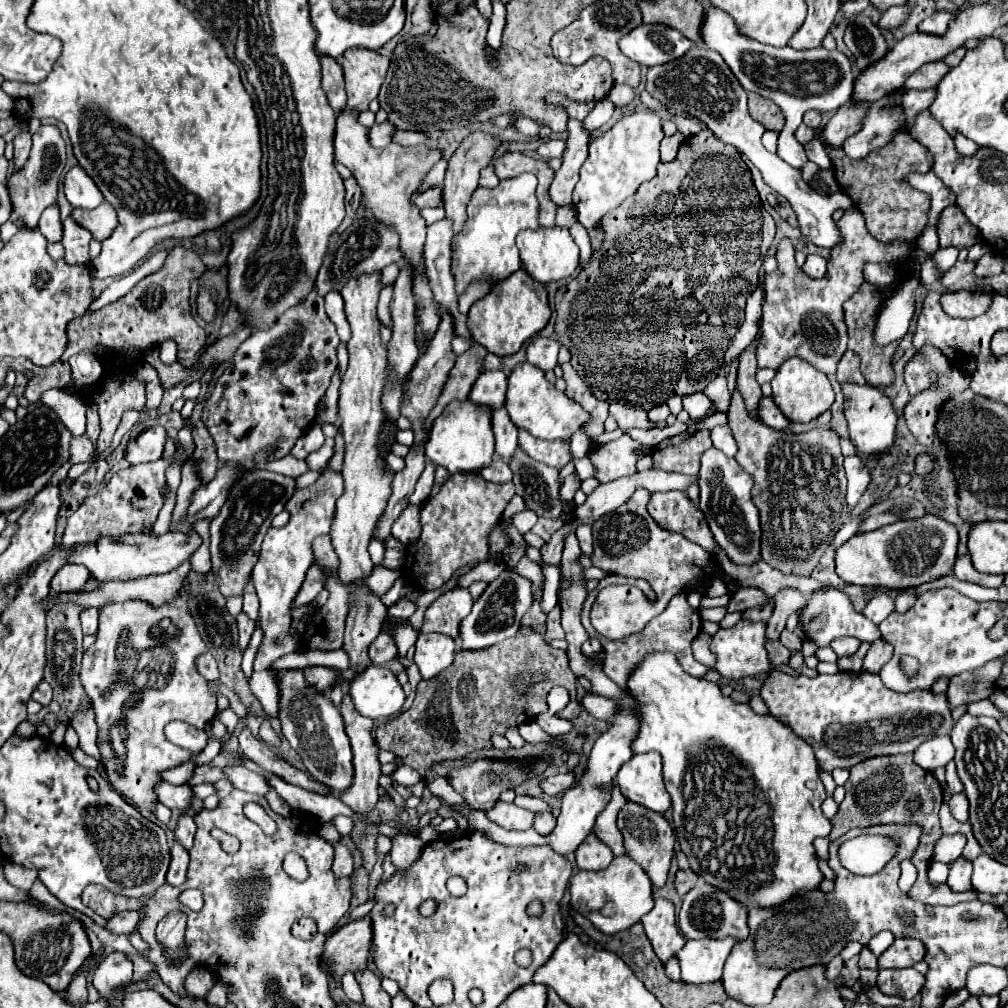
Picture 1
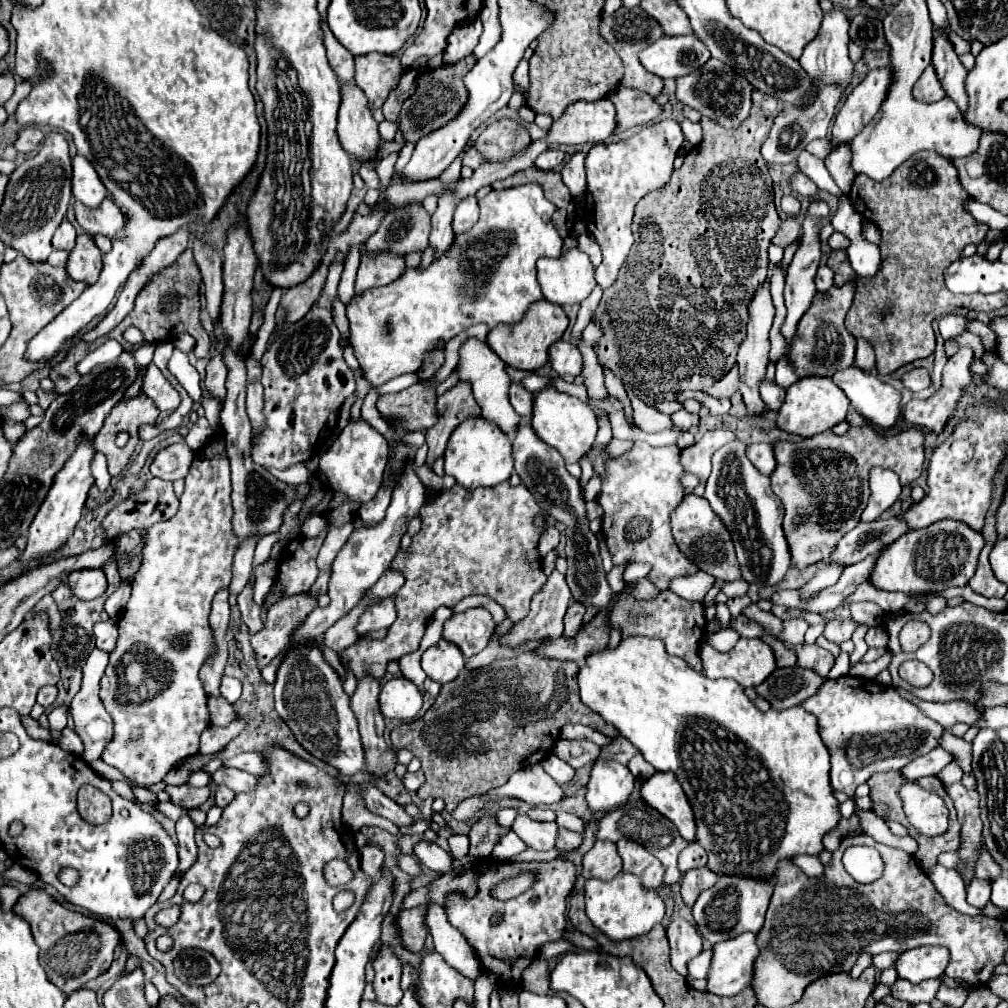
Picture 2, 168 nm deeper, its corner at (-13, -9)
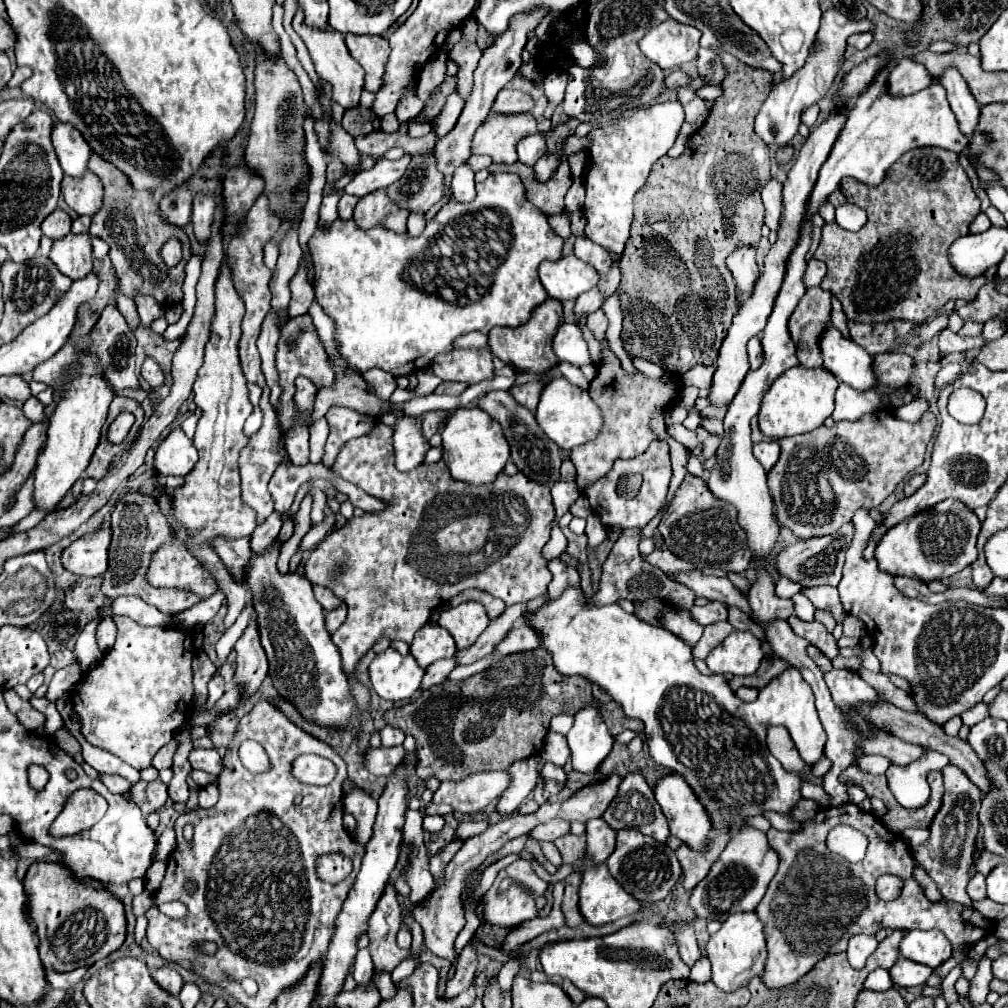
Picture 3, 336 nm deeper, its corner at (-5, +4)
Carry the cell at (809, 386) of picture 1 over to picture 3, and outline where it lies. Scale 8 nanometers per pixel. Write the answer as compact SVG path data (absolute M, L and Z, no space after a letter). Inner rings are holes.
M801 365L787 369L771 389L765 393L761 409L759 409L759 429L769 439L785 439L801 433L809 433L833 413L833 395L837 391L837 379L825 369L805 369Z

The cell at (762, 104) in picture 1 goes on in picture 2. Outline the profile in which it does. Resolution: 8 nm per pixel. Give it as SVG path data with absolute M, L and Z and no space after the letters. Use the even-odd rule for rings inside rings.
M753 90L751 116L739 130L723 130L717 122L701 118L701 144L687 152L683 166L673 172L661 190L651 192L635 206L635 244L621 268L621 278L603 290L591 322L601 322L603 338L593 346L601 366L621 378L623 386L631 388L645 404L661 398L675 400L685 390L705 390L735 364L737 348L747 334L747 304L767 278L767 248L781 228L773 204L771 176L759 154L773 118L781 110L781 100Z

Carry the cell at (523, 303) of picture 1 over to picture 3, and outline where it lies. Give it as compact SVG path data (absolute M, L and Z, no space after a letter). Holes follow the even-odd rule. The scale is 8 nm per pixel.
M547 299L543 305L539 305L539 309L533 313L533 317L525 325L515 329L495 327L489 333L489 349L495 357L499 357L505 365L511 365L515 371L543 375L555 365L559 365L559 359L553 353L553 337L557 327L561 325L561 319L563 319L561 303L555 299Z

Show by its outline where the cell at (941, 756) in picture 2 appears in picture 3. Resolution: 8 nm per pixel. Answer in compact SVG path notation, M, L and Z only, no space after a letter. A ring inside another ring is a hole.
M865 755L861 757L861 761L855 761L855 765L867 773L873 775L885 775L885 771L889 769L889 761L885 757L877 757L877 755Z

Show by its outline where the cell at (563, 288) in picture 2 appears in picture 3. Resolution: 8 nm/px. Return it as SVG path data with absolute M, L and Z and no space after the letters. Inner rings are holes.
M565 255L555 263L543 261L539 267L539 277L547 295L557 301L577 299L581 293L599 283L599 273L595 267L575 255Z

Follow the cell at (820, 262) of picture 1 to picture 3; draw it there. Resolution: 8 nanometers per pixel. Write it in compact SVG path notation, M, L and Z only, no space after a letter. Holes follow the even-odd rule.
M811 259L807 263L807 269L805 269L805 275L803 275L803 283L805 287L815 287L815 285L821 285L823 277L825 277L825 263L823 261L817 261L817 259Z

